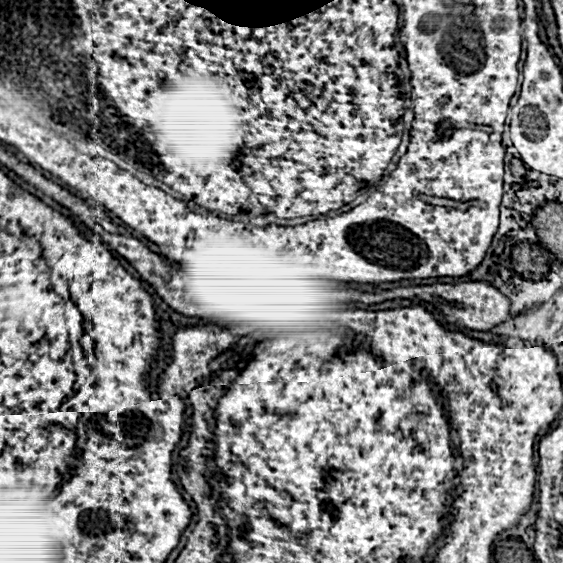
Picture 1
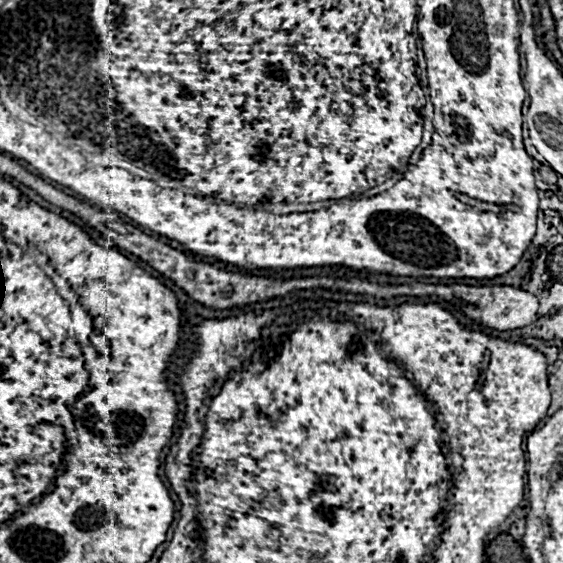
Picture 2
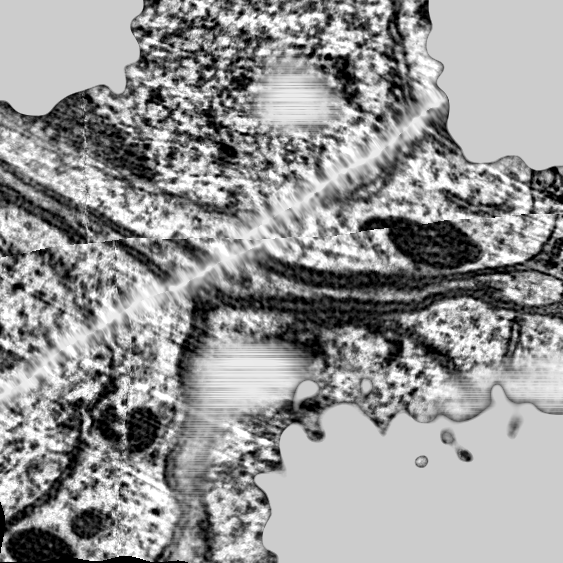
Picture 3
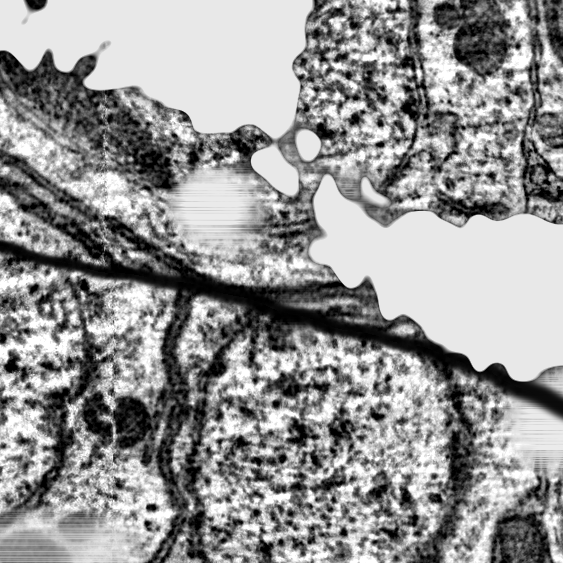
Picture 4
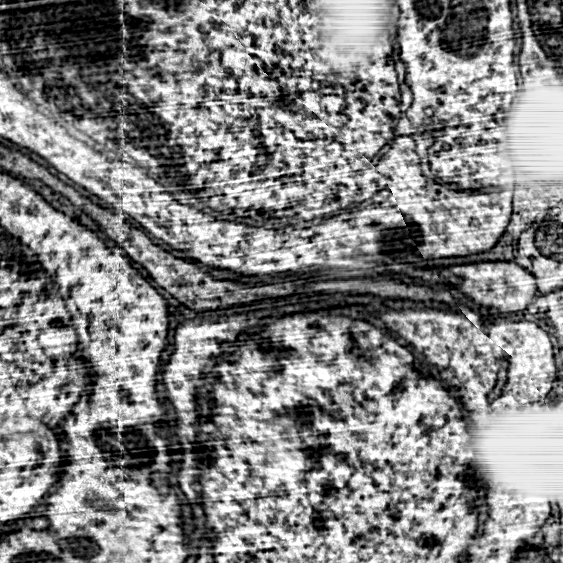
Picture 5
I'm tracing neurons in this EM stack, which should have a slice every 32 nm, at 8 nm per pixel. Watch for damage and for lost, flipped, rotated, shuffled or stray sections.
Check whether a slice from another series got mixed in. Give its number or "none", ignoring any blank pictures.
none

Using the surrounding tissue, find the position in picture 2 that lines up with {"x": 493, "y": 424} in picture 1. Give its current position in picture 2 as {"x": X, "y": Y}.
{"x": 479, "y": 422}

